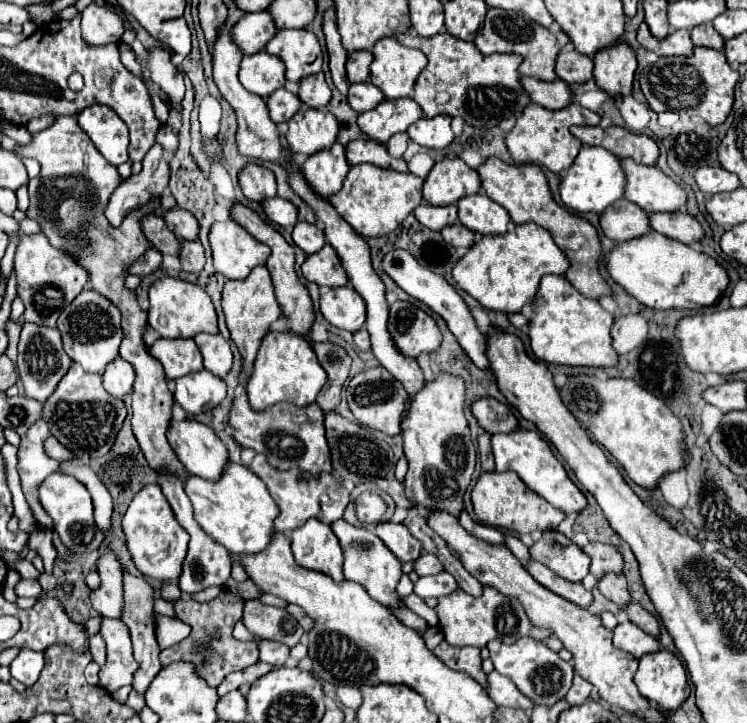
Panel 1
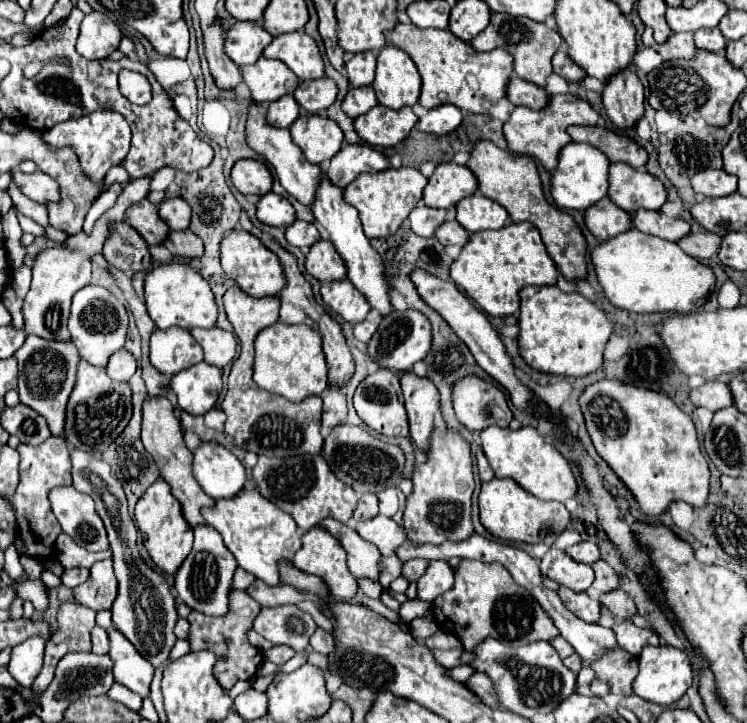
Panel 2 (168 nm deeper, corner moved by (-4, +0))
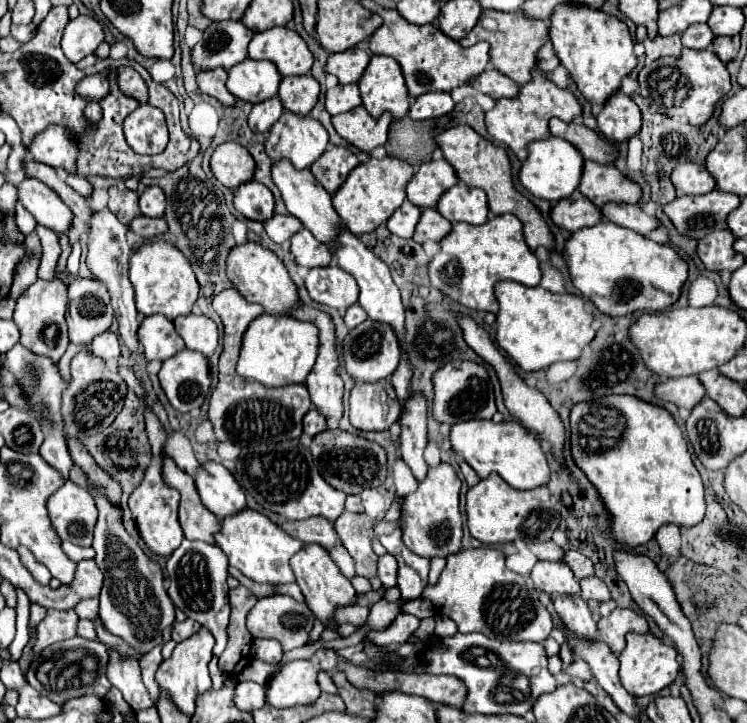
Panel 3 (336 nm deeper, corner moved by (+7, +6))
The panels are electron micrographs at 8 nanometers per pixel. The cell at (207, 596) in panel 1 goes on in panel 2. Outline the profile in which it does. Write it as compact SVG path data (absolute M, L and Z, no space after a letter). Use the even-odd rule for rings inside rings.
M237 568L235 570L235 576L233 576L233 588L241 588L241 590L247 590L249 584L255 580L253 574L245 572L243 568Z

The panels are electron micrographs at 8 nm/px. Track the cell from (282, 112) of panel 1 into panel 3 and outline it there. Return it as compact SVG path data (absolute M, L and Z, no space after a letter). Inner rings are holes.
M268 98L260 104L252 106L252 112L248 116L248 126L252 132L268 132L272 124L280 118L282 114L282 102L280 98Z

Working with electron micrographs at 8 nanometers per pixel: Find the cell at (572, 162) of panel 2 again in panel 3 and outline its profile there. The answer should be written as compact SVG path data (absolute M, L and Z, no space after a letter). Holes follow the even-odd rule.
M548 136L544 140L536 140L528 144L528 158L520 166L518 182L536 198L558 202L570 196L578 188L582 166L584 166L584 158L572 144L568 144L566 140Z

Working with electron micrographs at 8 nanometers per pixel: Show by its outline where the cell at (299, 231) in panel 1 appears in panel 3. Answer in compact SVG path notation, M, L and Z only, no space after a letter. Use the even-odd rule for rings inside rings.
M274 214L272 218L268 218L268 220L264 222L264 228L266 228L266 234L268 234L274 242L282 244L282 242L290 240L290 238L302 228L302 224L300 224L300 220L296 220L296 218L290 216L290 214L286 214L286 216Z

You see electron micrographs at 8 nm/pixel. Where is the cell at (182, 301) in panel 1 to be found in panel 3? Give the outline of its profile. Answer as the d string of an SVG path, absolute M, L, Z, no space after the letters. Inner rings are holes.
M166 240L144 242L132 254L130 282L136 290L136 308L140 314L144 314L144 316L164 314L168 320L190 314L190 310L198 298L198 290L200 290L188 258L172 242L166 242Z

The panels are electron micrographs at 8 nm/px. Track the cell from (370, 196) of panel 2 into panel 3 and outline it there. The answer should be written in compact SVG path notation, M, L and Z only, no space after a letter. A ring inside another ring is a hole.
M386 156L382 160L370 158L368 162L358 164L348 174L348 178L340 186L340 190L332 196L334 210L344 220L348 230L354 232L354 236L372 232L380 224L384 224L398 206L402 206L402 202L406 200L406 184L412 178L412 174L414 174L414 170L406 160L392 158L392 156Z

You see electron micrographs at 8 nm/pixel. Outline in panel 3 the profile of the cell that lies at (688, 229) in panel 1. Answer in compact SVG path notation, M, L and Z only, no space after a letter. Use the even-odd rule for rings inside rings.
M610 202L610 204L604 204L602 208L602 216L618 226L624 226L624 228L630 228L638 234L648 234L652 232L656 226L658 226L658 220L648 216L638 204L616 204L616 202Z

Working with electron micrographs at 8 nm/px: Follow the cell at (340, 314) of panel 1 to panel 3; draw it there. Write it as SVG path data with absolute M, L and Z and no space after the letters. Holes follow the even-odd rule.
M340 266L312 268L304 282L314 302L336 310L346 310L358 300L356 280L352 280L348 272L340 270Z

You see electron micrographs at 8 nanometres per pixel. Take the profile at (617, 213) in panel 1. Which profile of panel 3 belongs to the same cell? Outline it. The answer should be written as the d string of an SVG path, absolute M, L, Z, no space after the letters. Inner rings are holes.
M574 192L574 196L568 196L552 206L550 218L558 228L576 232L576 228L600 224L602 212L598 206L590 204L590 200L586 196L582 196L580 192Z

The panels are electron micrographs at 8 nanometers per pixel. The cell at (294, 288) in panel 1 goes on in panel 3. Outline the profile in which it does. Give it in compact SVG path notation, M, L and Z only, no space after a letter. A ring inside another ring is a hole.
M298 306L296 312L292 312L292 318L296 320L304 320L304 322L312 322L318 326L320 330L320 350L318 350L318 360L312 368L312 372L308 374L308 380L306 380L306 386L308 386L308 392L310 392L310 400L314 404L314 408L326 418L334 418L334 420L340 420L342 418L342 378L338 376L338 354L336 354L336 338L334 338L334 324L330 320L328 314L324 314L322 310L316 310L316 308L310 308L310 306Z

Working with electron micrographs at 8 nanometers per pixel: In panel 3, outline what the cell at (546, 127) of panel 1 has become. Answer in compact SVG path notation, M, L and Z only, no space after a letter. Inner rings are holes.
M534 68L532 80L528 84L520 86L520 90L514 98L496 100L494 108L486 112L486 126L488 126L488 134L492 136L492 140L508 146L516 154L516 158L522 162L528 156L526 144L550 136L550 132L548 132L550 118L556 116L564 122L572 122L574 116L580 116L580 114L582 114L582 106L578 104L576 96L570 90L558 88L554 82L550 82L546 76L542 76Z

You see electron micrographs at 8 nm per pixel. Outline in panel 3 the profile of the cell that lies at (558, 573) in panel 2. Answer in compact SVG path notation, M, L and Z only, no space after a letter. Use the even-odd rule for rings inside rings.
M540 560L532 574L530 574L534 588L546 594L560 594L560 596L574 596L580 594L578 580L570 572L570 568L562 562L548 562Z

